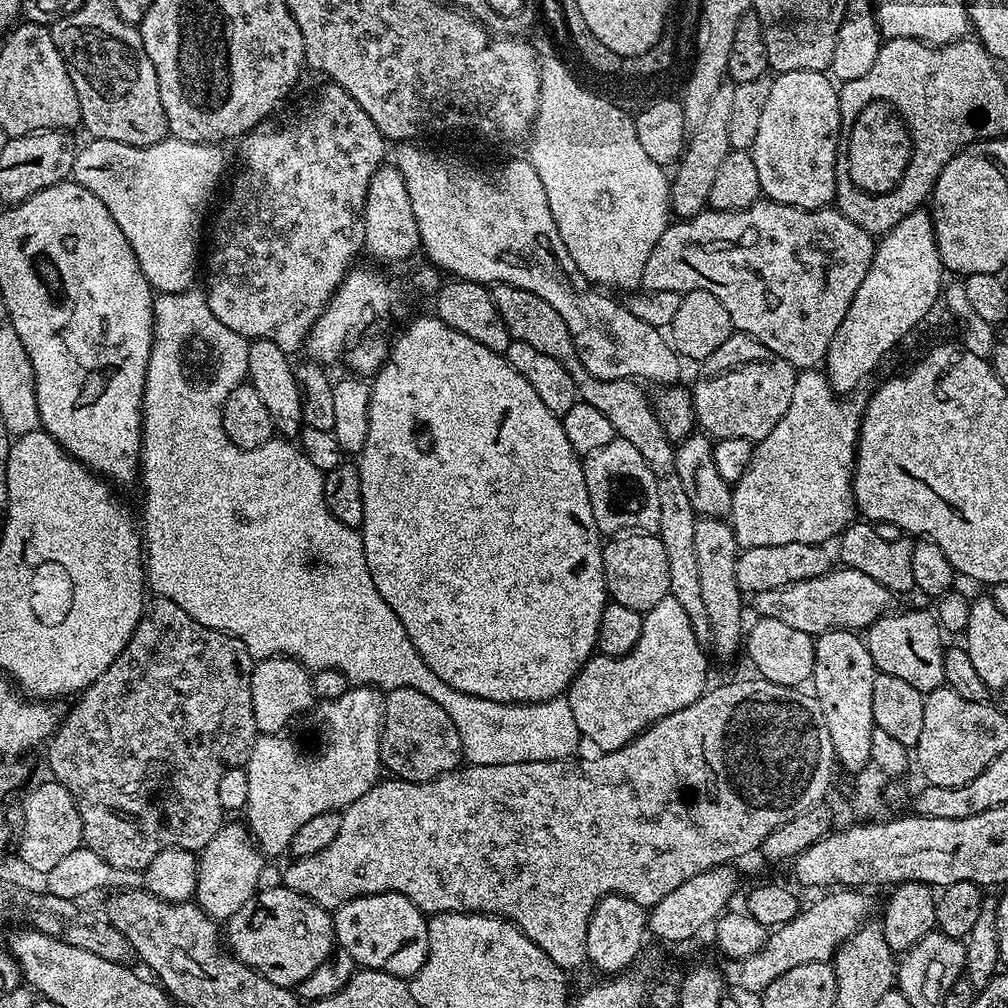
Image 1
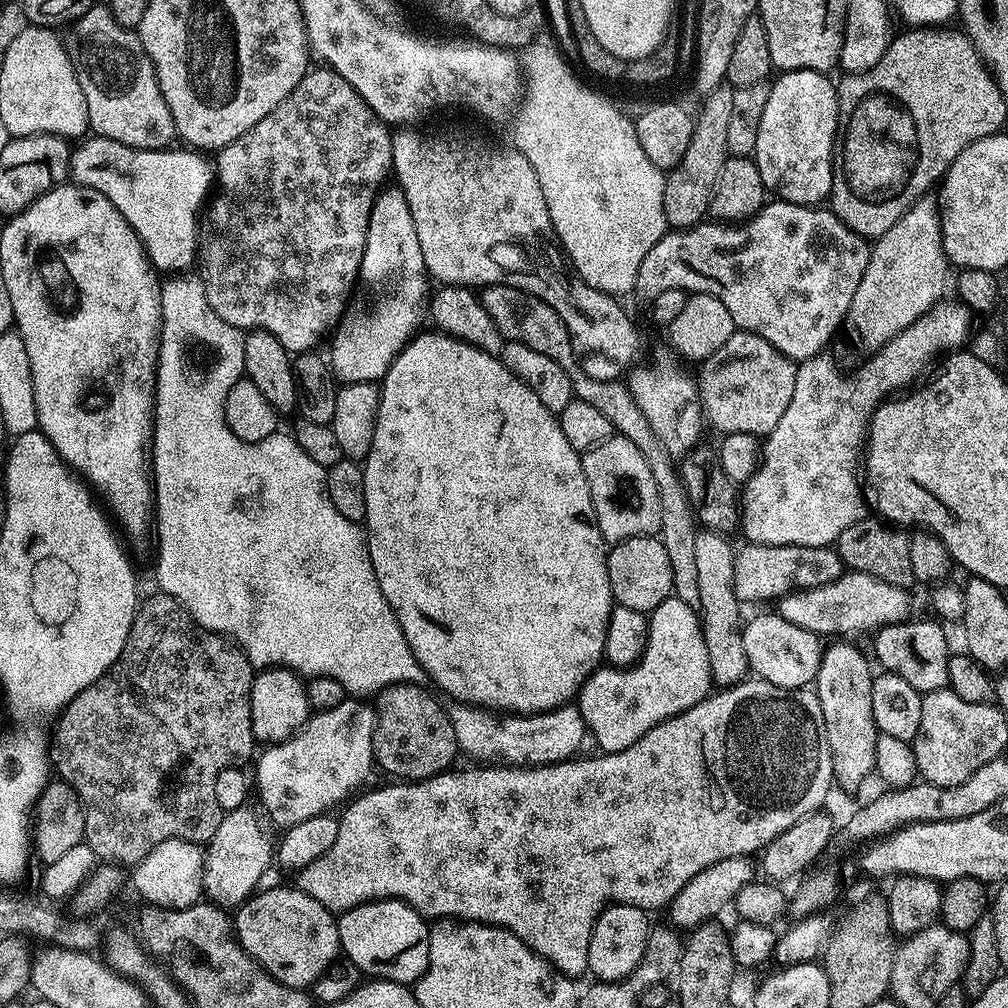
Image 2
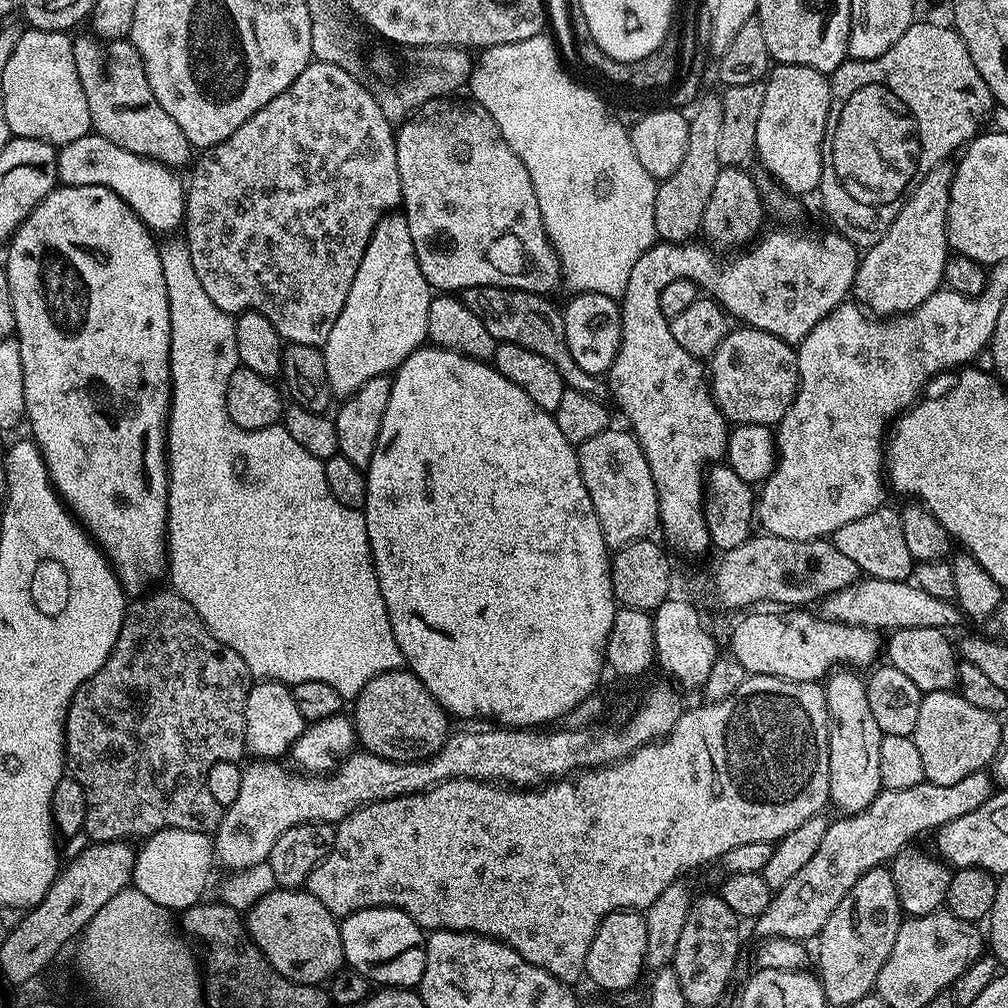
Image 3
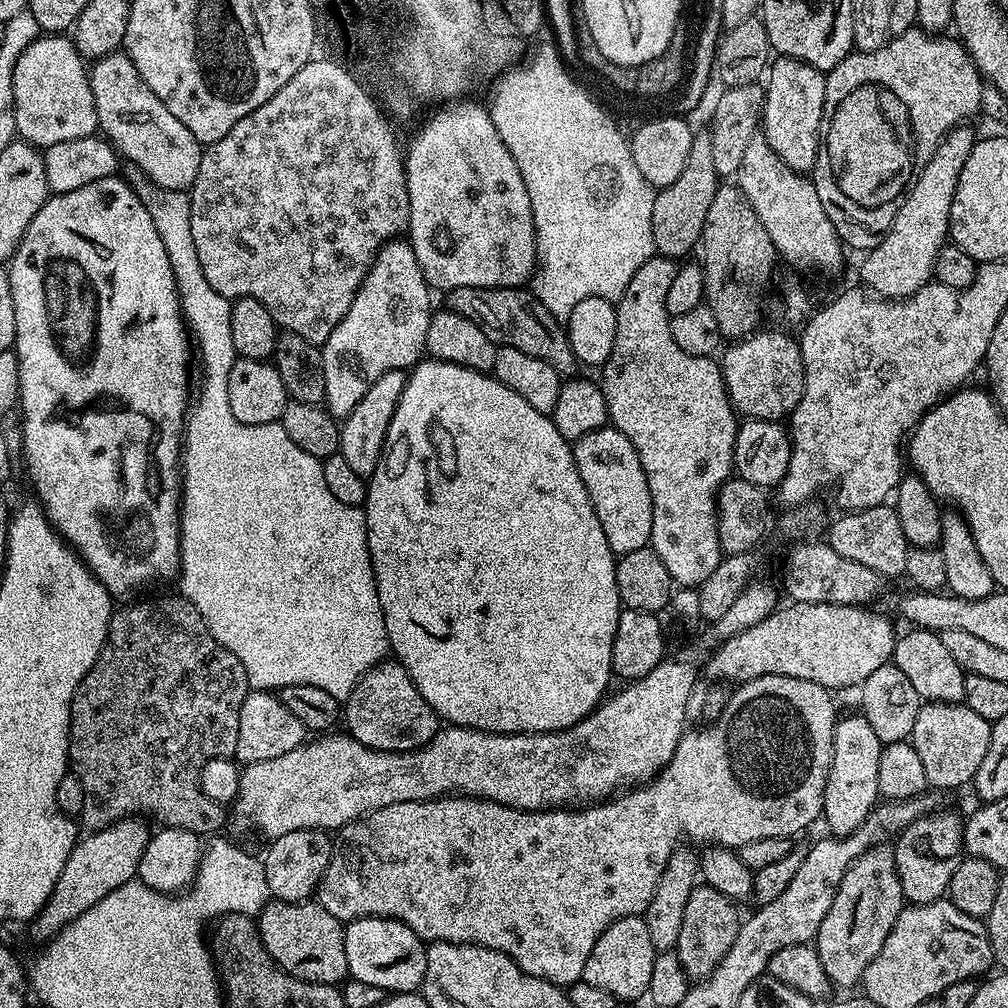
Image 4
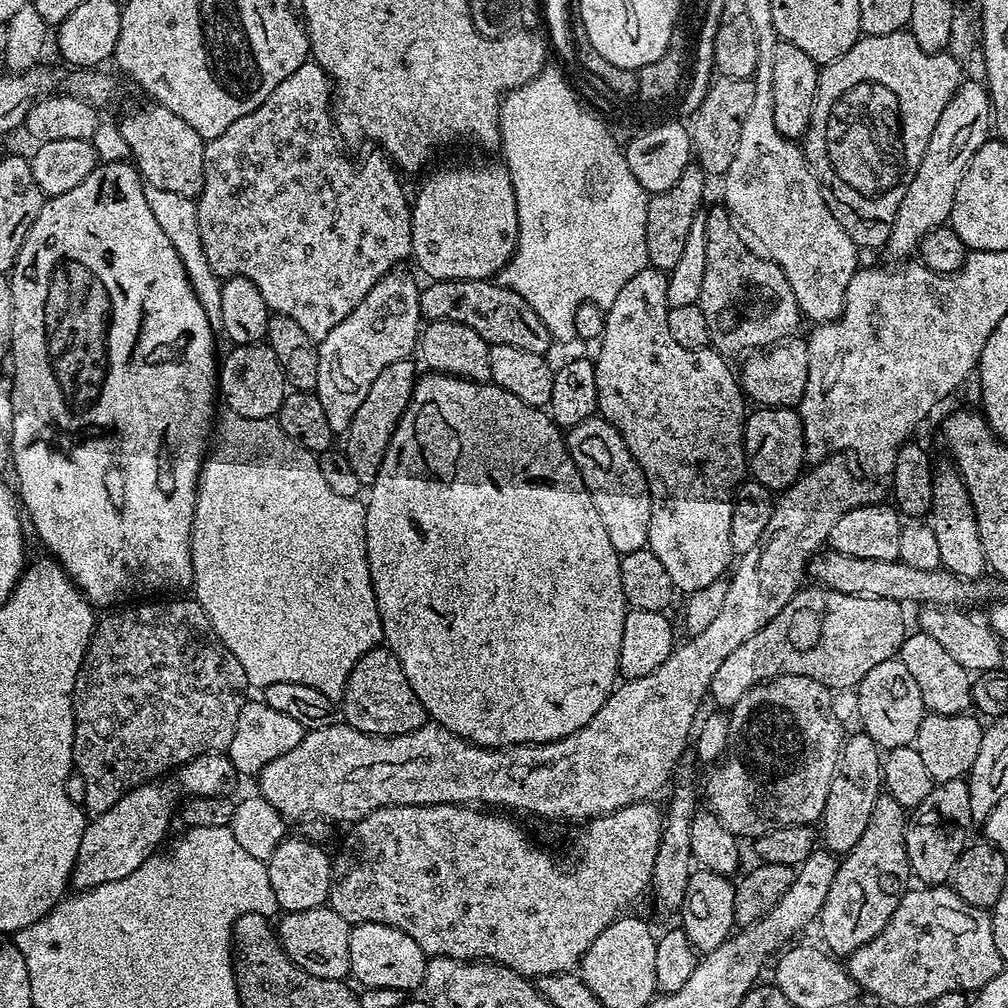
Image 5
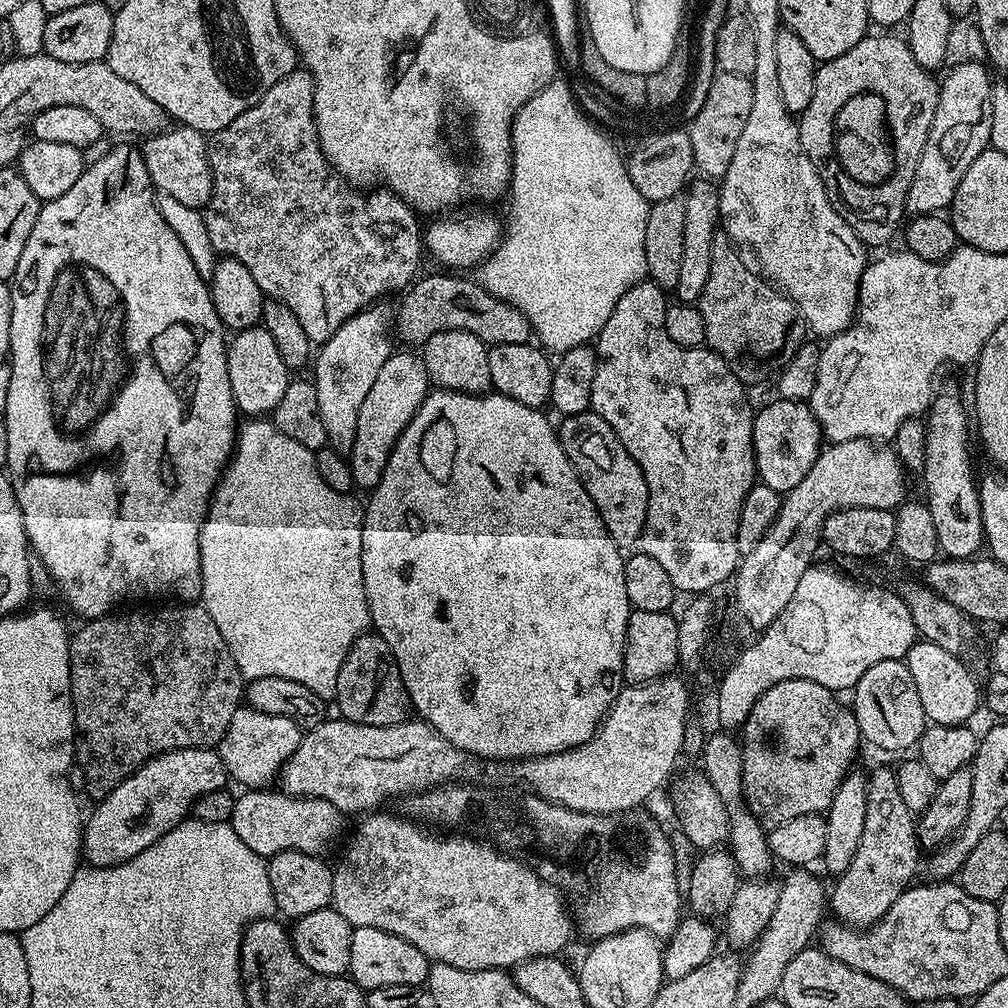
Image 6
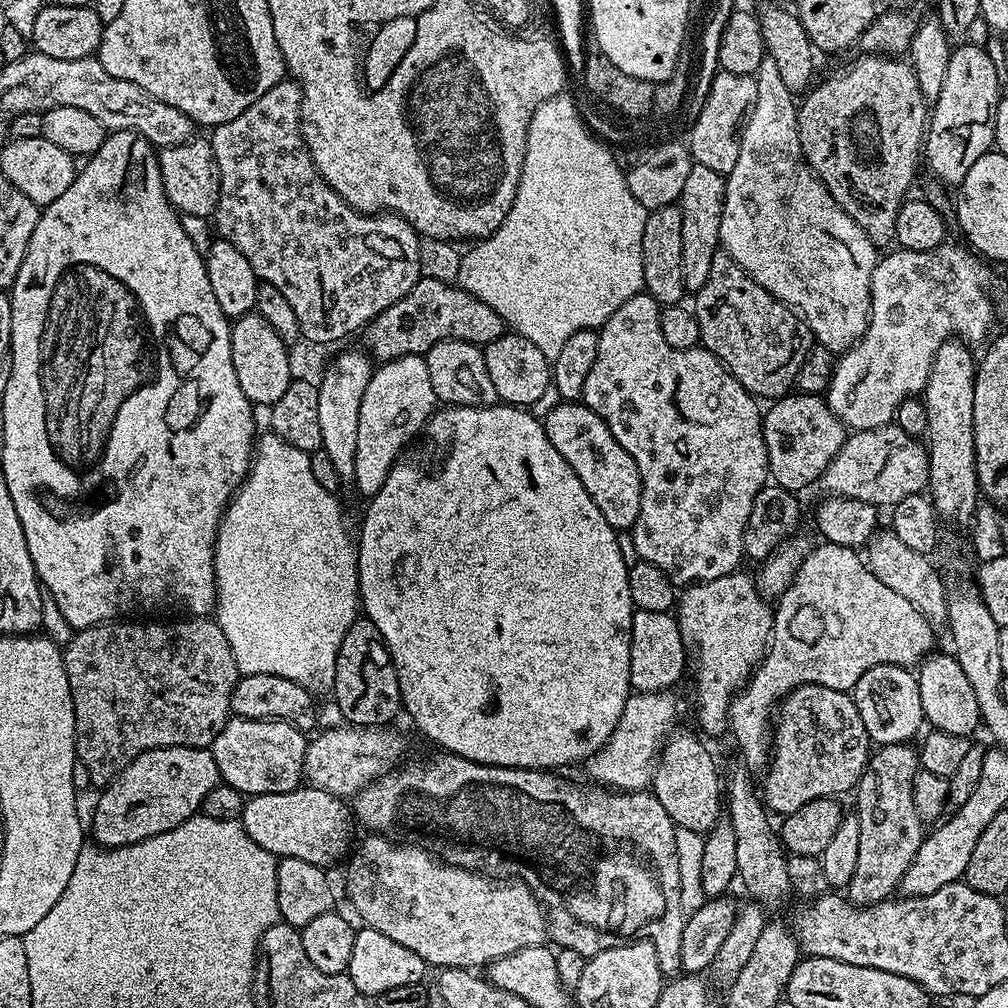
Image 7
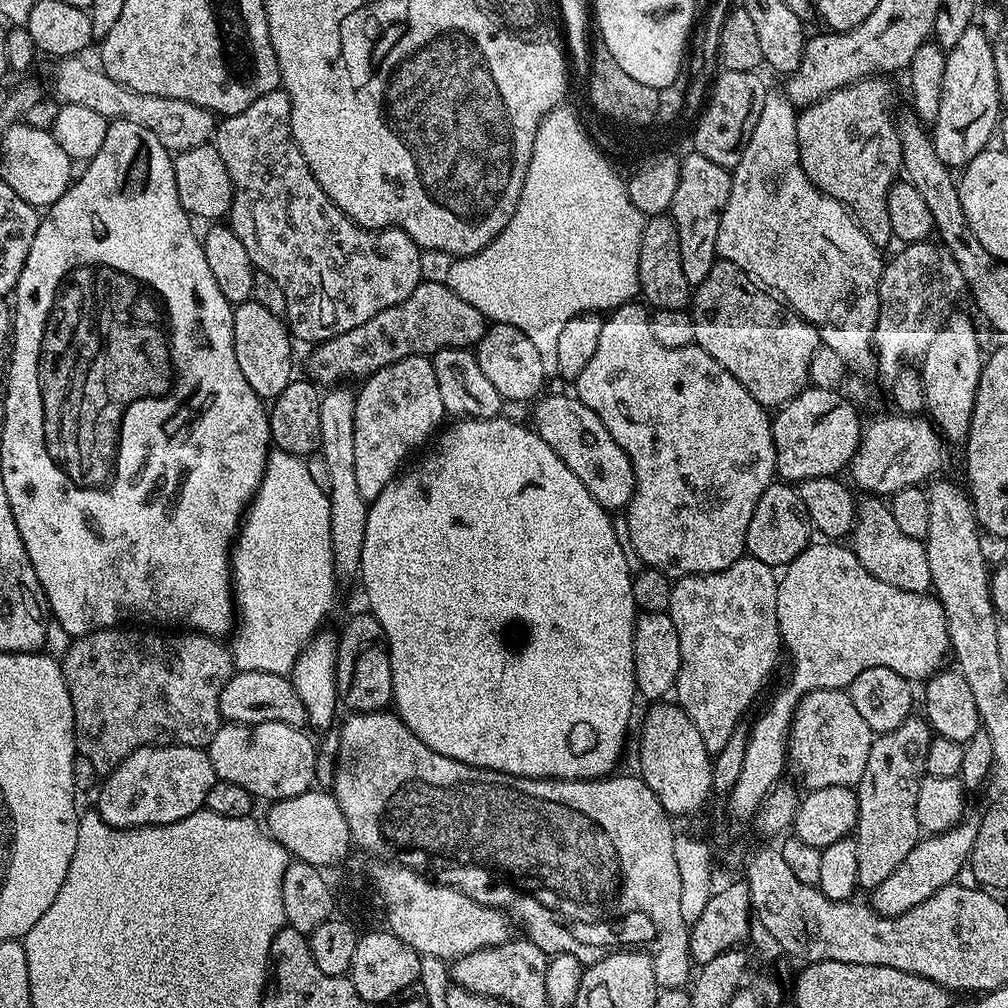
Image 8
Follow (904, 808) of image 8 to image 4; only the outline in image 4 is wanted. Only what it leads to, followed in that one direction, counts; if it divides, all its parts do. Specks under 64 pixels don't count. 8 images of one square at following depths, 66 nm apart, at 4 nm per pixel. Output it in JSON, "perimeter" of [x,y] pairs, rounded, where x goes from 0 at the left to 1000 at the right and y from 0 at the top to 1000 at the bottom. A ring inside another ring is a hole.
{"perimeter":[[[870,839],[856,845],[841,860],[815,919],[812,919],[808,939],[817,965],[830,981],[845,980],[857,971],[859,958],[867,954],[875,935],[887,923],[891,907],[899,900],[895,875],[889,862],[889,847],[884,840]]]}

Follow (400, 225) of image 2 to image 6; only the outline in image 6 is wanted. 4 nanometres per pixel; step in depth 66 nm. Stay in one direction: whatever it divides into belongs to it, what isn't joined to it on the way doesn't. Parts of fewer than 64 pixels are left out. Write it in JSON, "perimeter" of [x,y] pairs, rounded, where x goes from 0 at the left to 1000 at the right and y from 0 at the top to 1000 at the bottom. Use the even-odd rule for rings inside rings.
{"perimeter":[[[385,300],[371,301],[335,323],[333,330],[322,341],[316,342],[312,353],[315,411],[319,411],[325,440],[338,450],[348,449],[351,431],[355,427],[355,407],[359,407],[359,399],[363,399],[363,391],[367,391],[375,367],[383,363],[391,348],[391,306],[381,301]]]}

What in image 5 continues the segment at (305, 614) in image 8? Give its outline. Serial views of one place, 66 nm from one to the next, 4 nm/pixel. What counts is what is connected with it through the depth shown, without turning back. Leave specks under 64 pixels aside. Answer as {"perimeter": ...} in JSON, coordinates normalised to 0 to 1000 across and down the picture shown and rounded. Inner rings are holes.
{"perimeter":[[[223,408],[217,414],[212,429],[214,441],[209,441],[198,466],[198,479],[194,482],[194,501],[190,519],[190,583],[192,593],[204,605],[212,629],[240,657],[247,680],[261,685],[272,677],[296,677],[300,681],[312,681],[319,685],[323,692],[336,695],[341,688],[341,678],[345,676],[347,665],[369,643],[378,642],[381,626],[375,609],[375,597],[371,593],[371,581],[367,573],[365,547],[363,546],[363,500],[357,494],[339,494],[331,490],[321,477],[319,466],[315,466],[314,449],[304,446],[280,427],[277,416],[253,417],[240,415],[236,411]]]}

